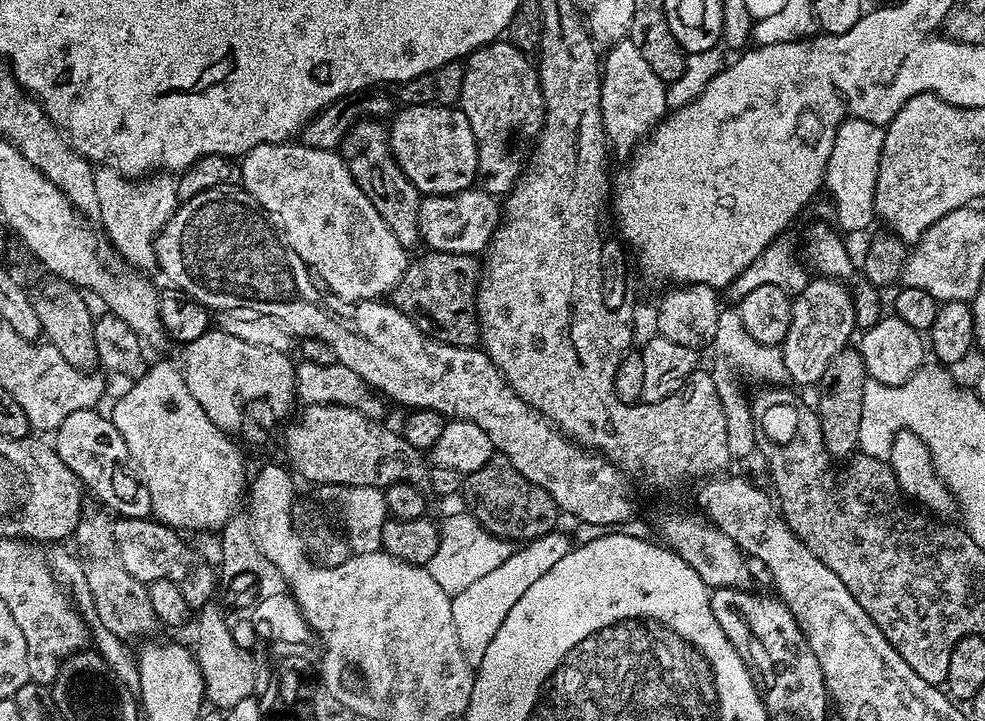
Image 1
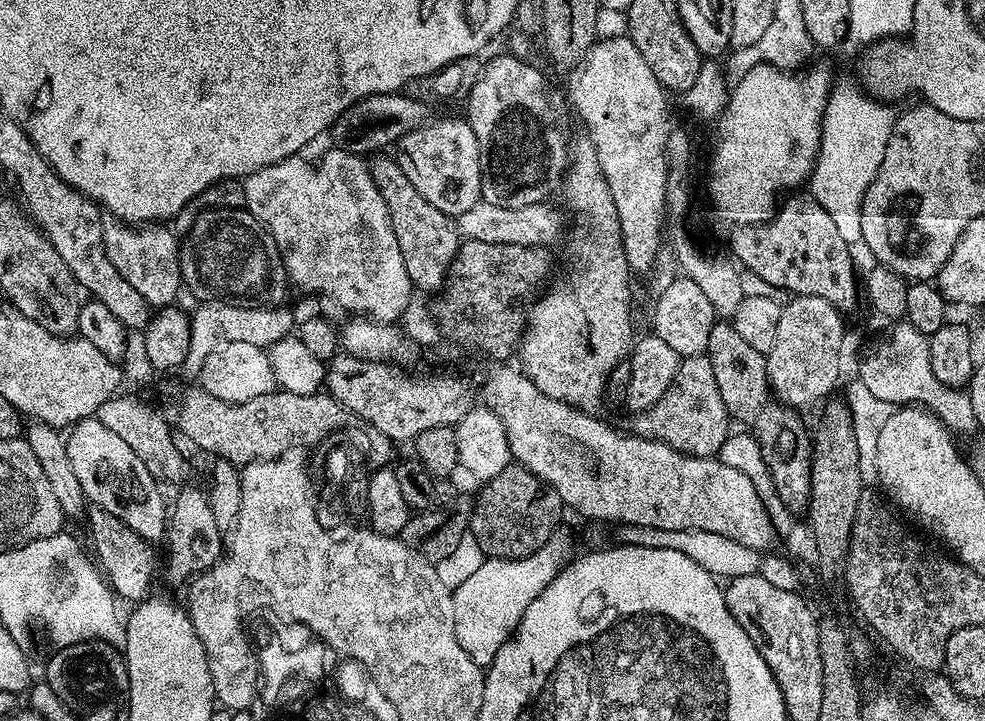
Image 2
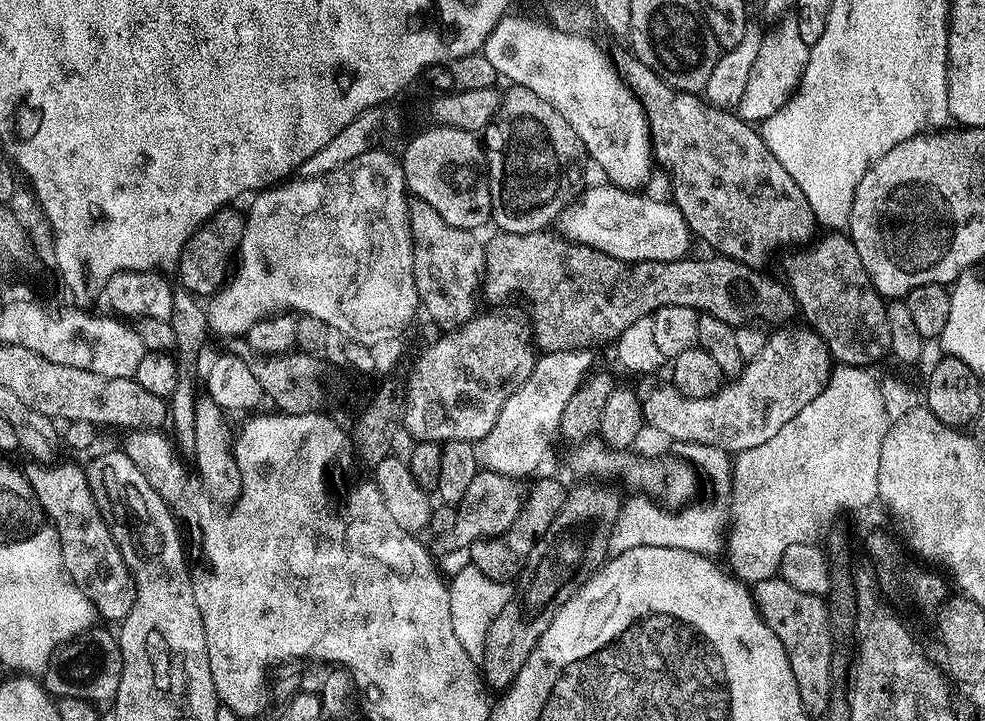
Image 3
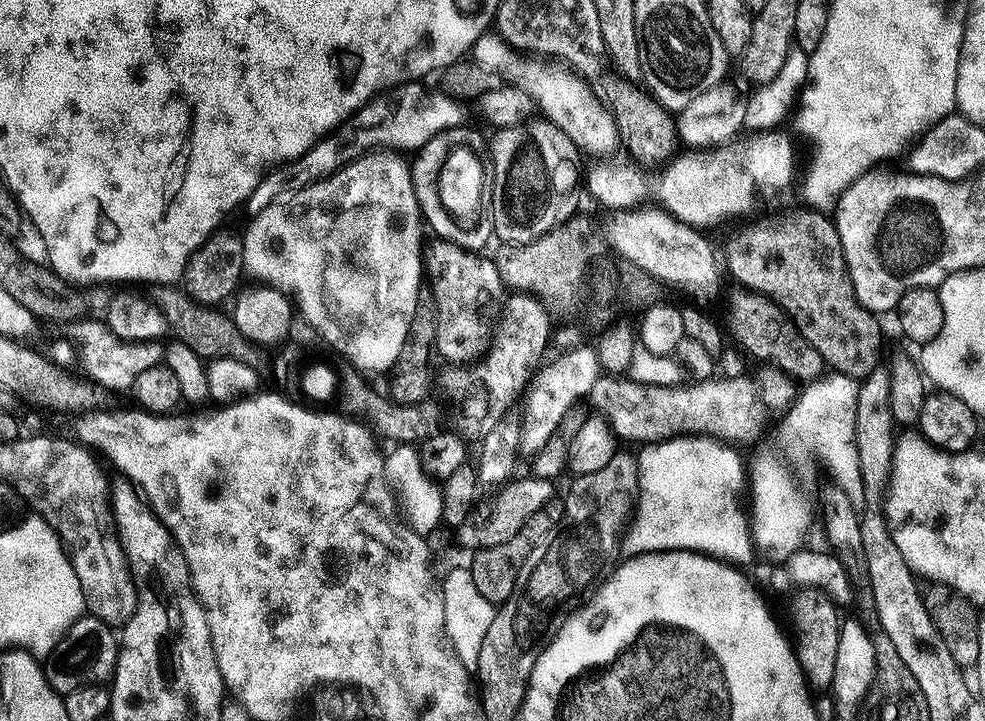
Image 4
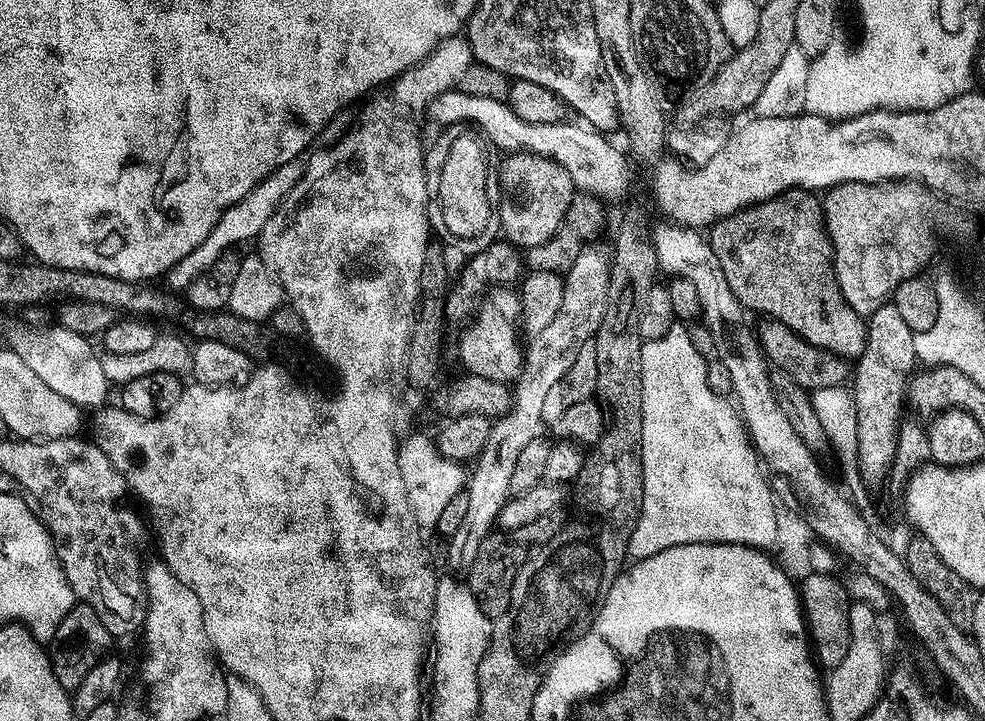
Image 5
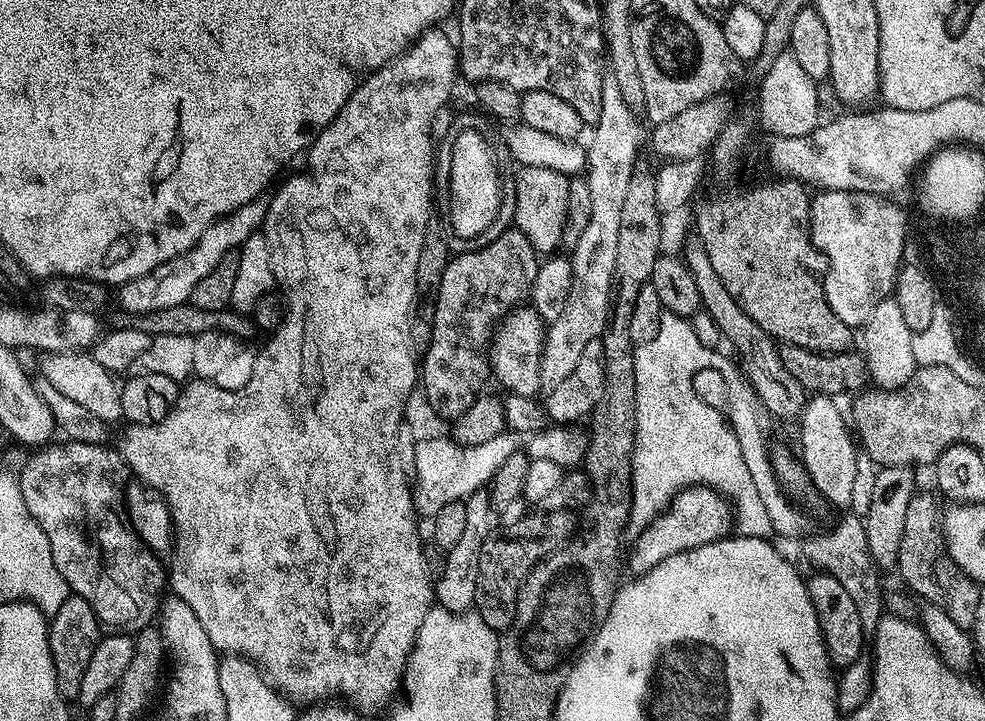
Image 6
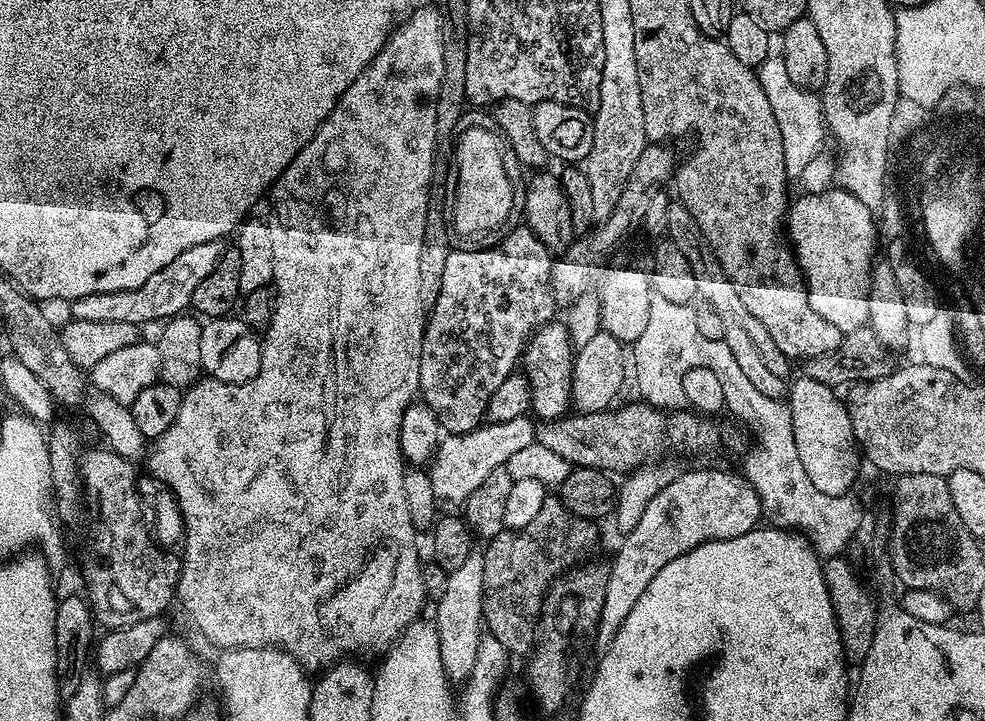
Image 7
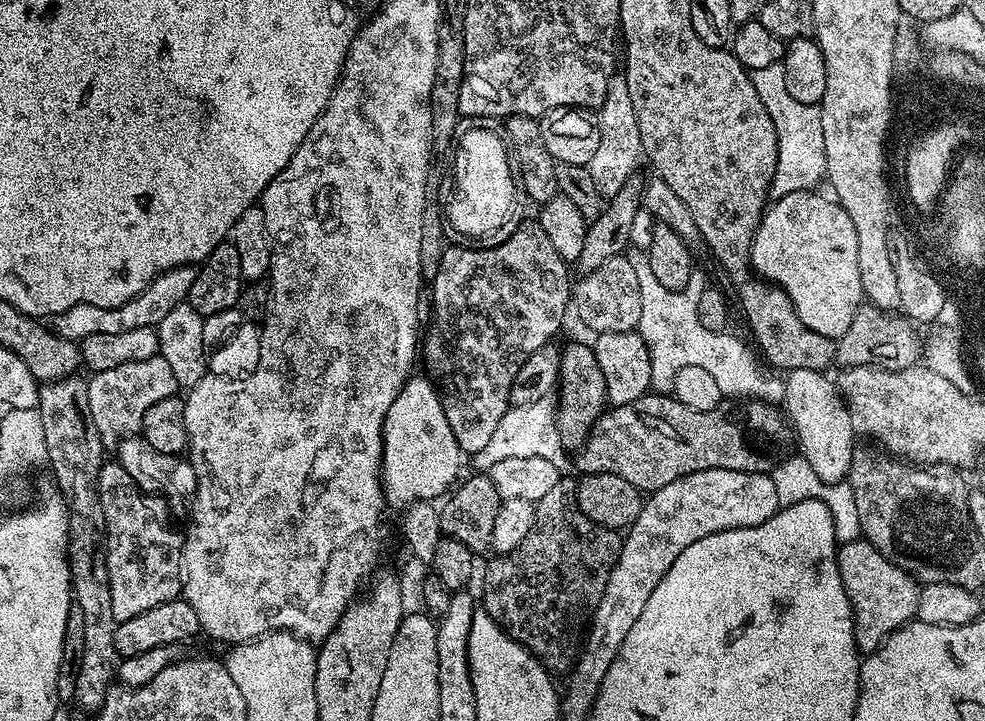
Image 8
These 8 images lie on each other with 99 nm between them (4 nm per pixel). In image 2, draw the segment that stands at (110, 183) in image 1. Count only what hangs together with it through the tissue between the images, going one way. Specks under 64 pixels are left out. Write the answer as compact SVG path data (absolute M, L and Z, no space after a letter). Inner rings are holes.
M104 216L104 249L118 266L122 278L146 298L146 302L153 306L168 306L179 292L182 292L180 278L180 245L177 233L171 227L160 222L153 222L143 226L133 226L125 221L117 220L115 216Z

